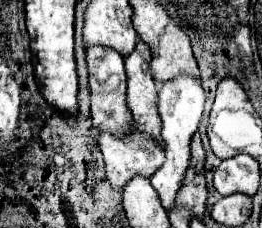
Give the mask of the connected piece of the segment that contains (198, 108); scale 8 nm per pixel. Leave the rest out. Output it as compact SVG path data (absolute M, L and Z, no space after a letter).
M179 73L175 79L163 81L157 85L157 97L159 97L157 109L161 115L161 139L163 139L163 151L165 151L165 163L151 175L151 183L155 191L159 191L161 205L167 209L175 201L175 191L179 191L179 183L183 181L183 171L187 171L189 141L195 135L203 115L205 91L193 75Z

